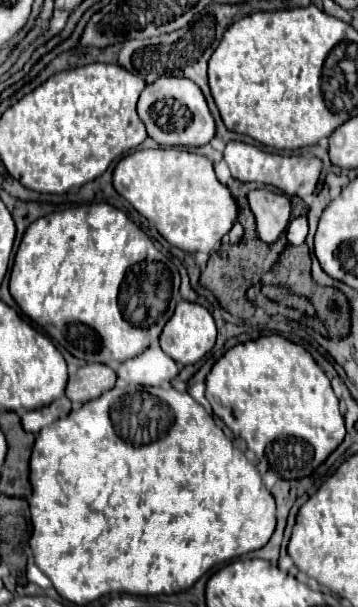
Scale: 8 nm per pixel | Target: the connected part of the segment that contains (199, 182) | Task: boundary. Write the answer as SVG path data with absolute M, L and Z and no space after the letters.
M178 147L142 149L122 157L114 167L112 185L140 215L154 223L170 245L188 253L212 251L236 221L236 201L228 187L216 179L212 161Z

